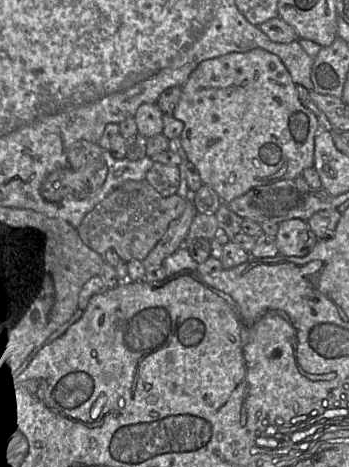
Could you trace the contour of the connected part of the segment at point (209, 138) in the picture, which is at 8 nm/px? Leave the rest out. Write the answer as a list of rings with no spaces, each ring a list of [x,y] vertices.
[[[253,49],[248,52],[230,52],[200,62],[182,86],[180,99],[171,115],[183,123],[179,140],[187,160],[196,168],[203,185],[212,188],[223,203],[228,203],[254,187],[301,176],[304,169],[314,165],[315,136],[322,129],[319,119],[298,98],[296,84],[292,81],[289,72],[279,57],[263,49]]]

